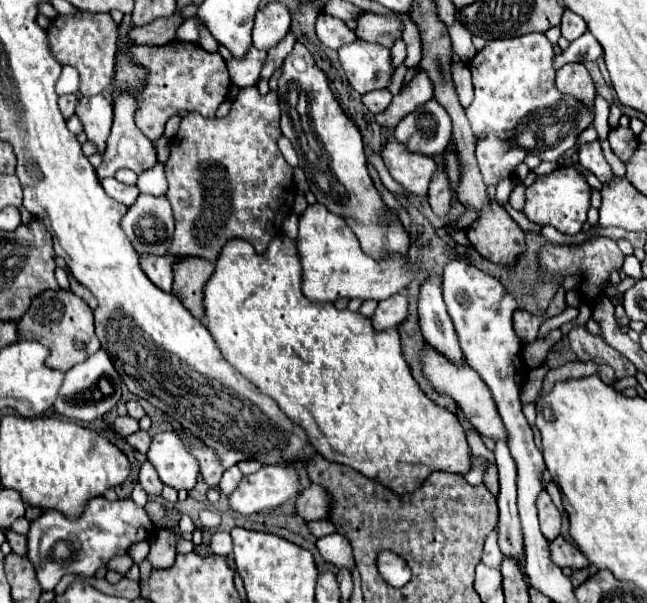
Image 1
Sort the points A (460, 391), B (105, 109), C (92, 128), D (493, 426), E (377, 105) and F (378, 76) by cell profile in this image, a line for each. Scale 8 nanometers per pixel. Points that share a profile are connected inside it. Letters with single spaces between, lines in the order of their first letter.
A D
B C
E
F

